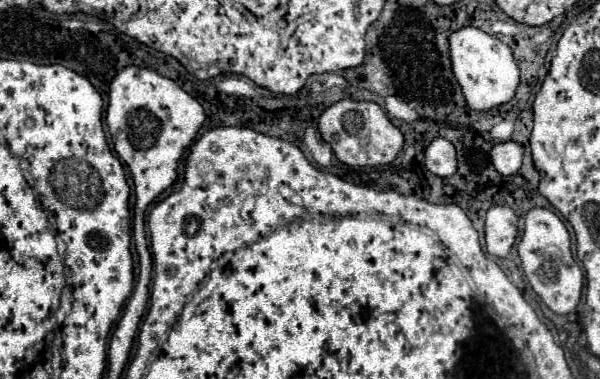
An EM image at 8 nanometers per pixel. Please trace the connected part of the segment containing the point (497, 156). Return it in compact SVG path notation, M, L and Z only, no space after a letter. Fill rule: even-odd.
M511 140L499 142L491 150L491 160L499 174L511 176L521 168L521 146Z

